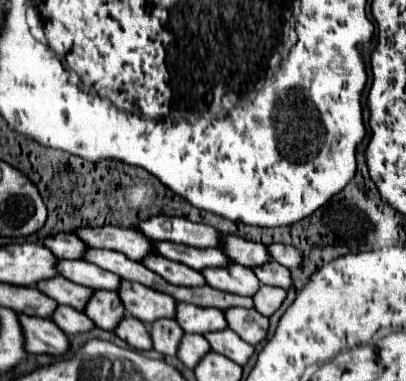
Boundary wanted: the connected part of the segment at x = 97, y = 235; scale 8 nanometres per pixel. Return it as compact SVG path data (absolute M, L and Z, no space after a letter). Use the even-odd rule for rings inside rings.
M103 226L103 228L77 228L73 232L79 240L83 240L89 248L105 248L127 254L131 260L141 260L151 254L151 240L147 240L135 228L119 228L119 226Z

